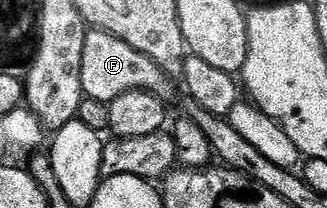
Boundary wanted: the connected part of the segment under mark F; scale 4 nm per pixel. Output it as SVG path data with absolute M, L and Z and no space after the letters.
M95 28L88 30L86 44L82 48L82 88L84 97L93 98L102 103L110 103L118 96L135 90L149 90L159 98L171 99L173 79L150 60L150 56L142 56L138 48L130 48L126 40L118 40L118 36L108 34L105 30Z

